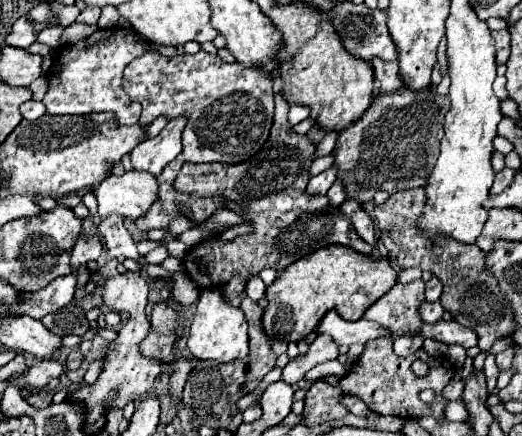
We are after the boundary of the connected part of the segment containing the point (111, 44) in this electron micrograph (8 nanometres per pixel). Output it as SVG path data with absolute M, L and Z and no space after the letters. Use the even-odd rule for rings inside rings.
M110 27L98 29L86 41L62 47L56 55L58 71L48 77L48 93L42 103L50 115L88 115L88 113L114 113L116 125L136 125L140 117L140 103L128 99L122 89L122 71L124 67L144 51L152 49L148 41L142 41L132 29Z

